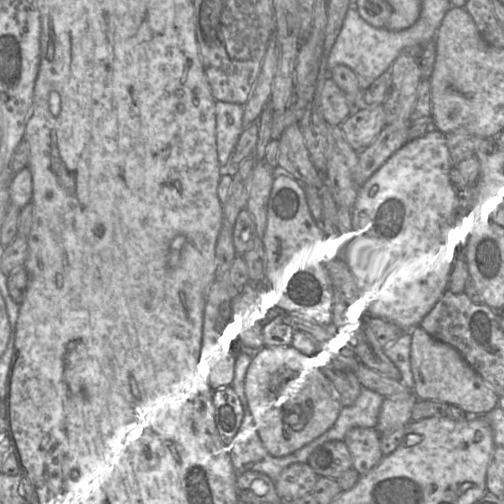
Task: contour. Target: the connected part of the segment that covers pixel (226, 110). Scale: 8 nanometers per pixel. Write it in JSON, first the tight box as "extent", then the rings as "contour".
{"extent":[215,101,244,174],"contour":[[[216,101],[215,114],[217,154],[224,174],[224,170],[228,169],[239,137],[244,130],[242,124],[244,105]]]}

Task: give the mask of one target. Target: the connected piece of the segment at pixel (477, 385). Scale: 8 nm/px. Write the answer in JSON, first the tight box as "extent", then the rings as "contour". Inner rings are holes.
{"extent":[406,324,499,416],"contour":[[[420,324],[406,332],[411,334],[410,367],[414,382],[413,392],[418,399],[455,404],[470,416],[483,416],[498,406],[499,396],[454,346],[432,336]]]}

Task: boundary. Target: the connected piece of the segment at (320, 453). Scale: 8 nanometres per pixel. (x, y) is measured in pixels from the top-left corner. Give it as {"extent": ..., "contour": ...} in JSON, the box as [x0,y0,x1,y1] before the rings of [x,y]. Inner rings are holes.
{"extent":[307,440,353,480],"contour":[[[343,440],[322,443],[311,452],[307,463],[318,476],[335,480],[346,470],[353,468],[351,453]]]}

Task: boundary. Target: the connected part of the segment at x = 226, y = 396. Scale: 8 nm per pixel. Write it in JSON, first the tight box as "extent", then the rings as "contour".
{"extent":[213,382,243,442],"contour":[[[233,382],[215,387],[213,395],[217,431],[224,442],[230,442],[243,414],[243,407]]]}

